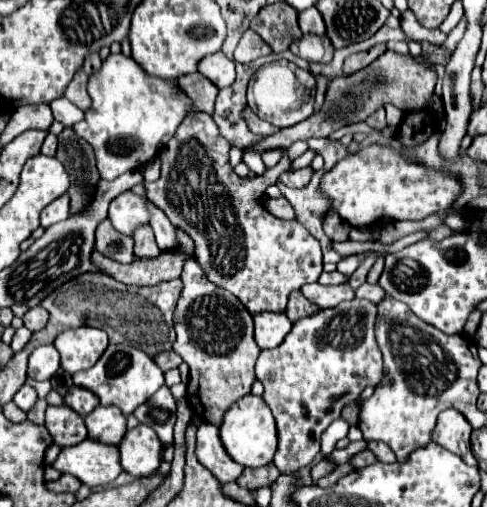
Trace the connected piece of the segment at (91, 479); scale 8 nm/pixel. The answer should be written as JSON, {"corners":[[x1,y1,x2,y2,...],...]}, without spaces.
{"corners":[[84,439,76,447,62,449,52,467,56,467,60,473,78,477,90,487,108,485,122,473,118,447,104,445,96,439]]}

